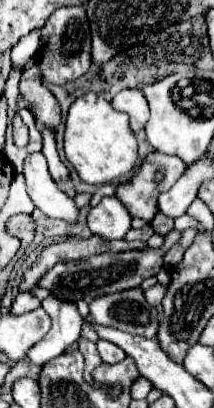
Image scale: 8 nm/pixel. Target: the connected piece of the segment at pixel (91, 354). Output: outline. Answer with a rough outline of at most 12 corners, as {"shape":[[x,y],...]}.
{"shape":[[79,337],[85,359],[84,379],[94,386],[93,369],[103,363],[95,343]]}

